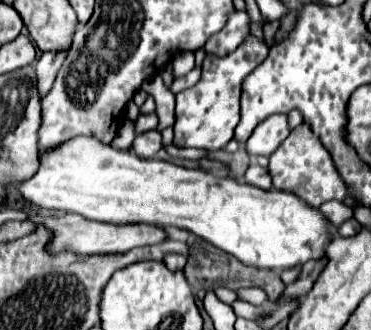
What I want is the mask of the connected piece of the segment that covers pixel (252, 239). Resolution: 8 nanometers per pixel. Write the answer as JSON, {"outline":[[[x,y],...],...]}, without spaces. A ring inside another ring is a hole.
{"outline":[[[77,136],[65,144],[45,152],[41,166],[33,180],[25,180],[17,190],[33,204],[49,210],[65,210],[81,214],[89,220],[109,224],[153,224],[153,226],[177,226],[189,230],[195,236],[211,242],[223,252],[233,254],[247,266],[257,268],[293,268],[303,266],[307,260],[323,258],[325,244],[331,240],[329,222],[319,210],[309,208],[301,198],[281,190],[261,190],[257,186],[237,182],[235,178],[215,176],[201,168],[185,168],[163,160],[141,160],[133,152],[117,150],[89,136]]]}

